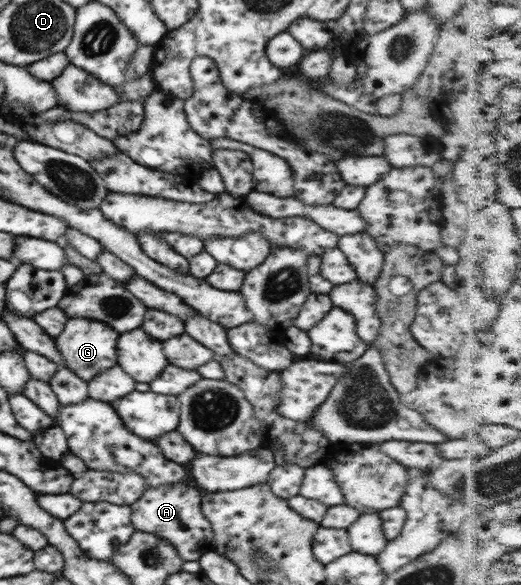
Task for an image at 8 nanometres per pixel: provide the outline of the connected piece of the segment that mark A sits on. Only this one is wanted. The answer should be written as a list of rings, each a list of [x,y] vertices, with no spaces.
[[[183,483],[148,487],[145,495],[141,495],[130,508],[131,523],[135,529],[169,540],[183,561],[197,561],[204,553],[213,552],[213,528],[201,513],[201,493],[197,489]]]

